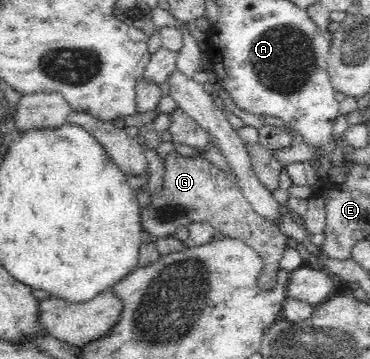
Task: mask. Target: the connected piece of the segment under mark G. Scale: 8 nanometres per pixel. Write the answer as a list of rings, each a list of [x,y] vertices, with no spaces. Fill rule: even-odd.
[[[175,150],[164,160],[163,183],[152,193],[151,203],[140,209],[143,230],[157,239],[174,235],[177,228],[189,226],[191,223],[209,223],[216,231],[222,232],[225,238],[239,239],[252,247],[264,263],[258,284],[264,290],[273,287],[281,256],[287,248],[288,237],[281,232],[280,227],[254,211],[233,174],[217,169],[200,156],[182,157]]]

